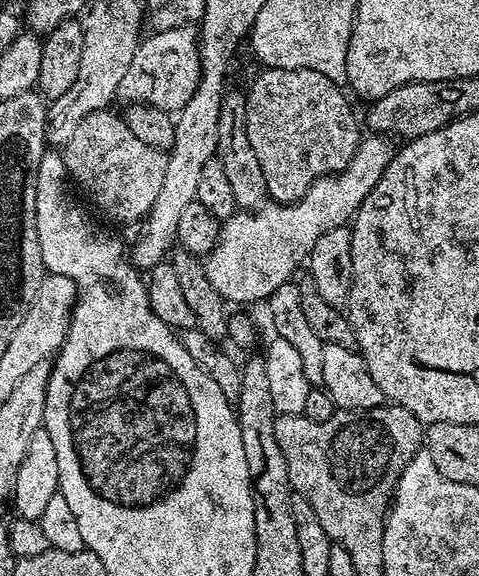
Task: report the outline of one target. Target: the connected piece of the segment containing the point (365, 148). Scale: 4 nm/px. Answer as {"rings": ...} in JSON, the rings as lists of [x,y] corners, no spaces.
{"rings":[[[369,134],[361,138],[358,149],[346,165],[336,175],[323,175],[318,181],[306,189],[304,196],[297,203],[273,203],[251,212],[237,213],[223,220],[220,235],[216,238],[215,245],[203,260],[206,277],[214,289],[218,289],[220,296],[229,304],[232,303],[256,303],[266,301],[274,289],[278,289],[283,283],[293,278],[296,266],[303,264],[314,249],[314,241],[322,237],[322,233],[330,233],[330,229],[338,229],[351,224],[356,210],[362,205],[362,201],[378,185],[386,165],[390,165],[394,154],[393,140],[386,135]]]}

